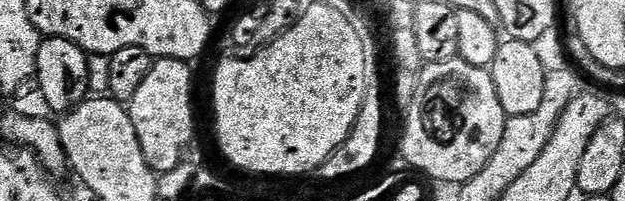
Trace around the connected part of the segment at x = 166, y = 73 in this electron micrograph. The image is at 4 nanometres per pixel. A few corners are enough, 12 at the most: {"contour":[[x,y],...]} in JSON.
{"contour":[[181,59],[151,62],[126,106],[157,175],[184,162],[195,77]]}

